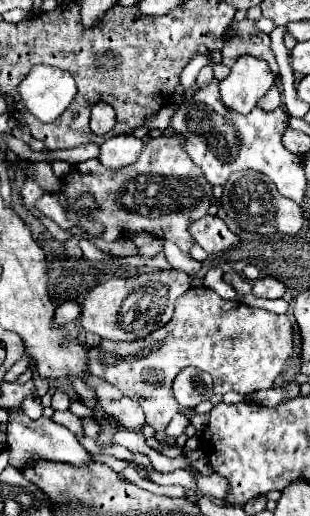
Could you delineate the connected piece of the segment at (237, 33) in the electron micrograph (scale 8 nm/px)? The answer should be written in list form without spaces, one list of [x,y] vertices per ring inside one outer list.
[[[252,20],[234,22],[232,30],[234,30],[234,38],[230,42],[226,42],[222,48],[222,64],[232,66],[238,56],[250,54],[250,56],[266,60],[270,64],[274,76],[278,76],[278,64],[276,64],[272,46],[270,46],[270,36],[260,32]]]

